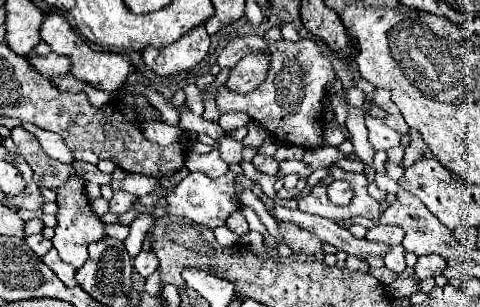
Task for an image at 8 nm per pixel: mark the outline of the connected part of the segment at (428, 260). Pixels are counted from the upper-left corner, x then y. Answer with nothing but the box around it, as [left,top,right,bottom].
[414,255,446,279]

